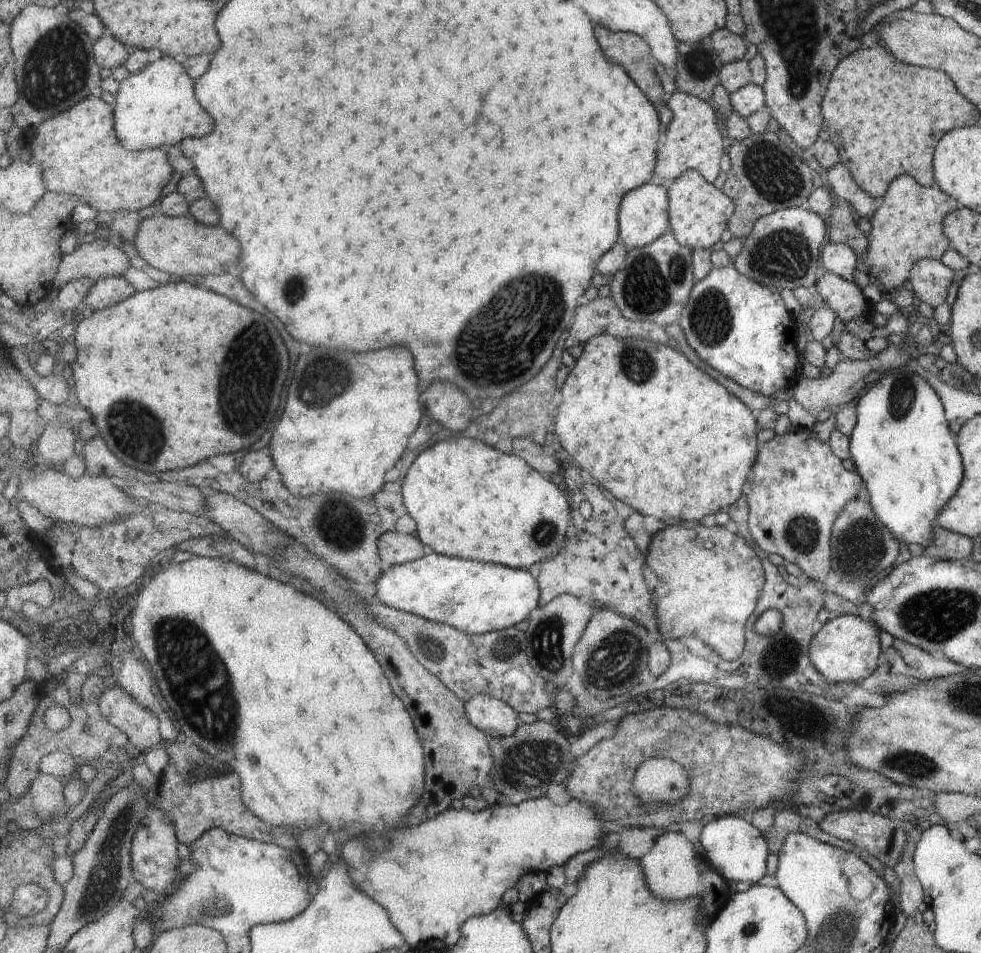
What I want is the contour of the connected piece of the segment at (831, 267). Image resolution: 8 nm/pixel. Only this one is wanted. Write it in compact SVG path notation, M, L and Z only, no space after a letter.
M830 243L823 246L820 253L820 261L822 267L831 274L836 274L853 284L853 276L855 276L855 258L856 254L845 244Z

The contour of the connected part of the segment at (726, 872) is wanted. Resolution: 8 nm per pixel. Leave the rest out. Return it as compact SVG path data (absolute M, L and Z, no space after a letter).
M734 815L716 817L715 820L702 826L698 843L709 858L713 870L725 880L745 881L757 884L765 874L765 862L768 850L764 835L752 823Z

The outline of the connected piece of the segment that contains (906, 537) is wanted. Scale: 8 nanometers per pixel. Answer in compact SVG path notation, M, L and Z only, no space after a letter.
M903 366L883 374L867 386L852 405L855 424L848 436L848 451L855 471L869 494L867 502L875 518L889 530L889 534L916 552L921 546L933 542L933 520L955 494L963 476L961 457L953 433L943 417L941 401L926 381Z

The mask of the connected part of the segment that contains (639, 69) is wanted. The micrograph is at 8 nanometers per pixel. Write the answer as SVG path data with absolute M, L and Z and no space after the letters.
M597 26L597 38L601 38L601 46L605 46L605 56L609 56L609 60L613 64L621 64L627 70L627 74L633 78L633 82L643 90L643 94L651 100L653 106L656 106L657 112L660 114L661 124L663 124L662 129L666 131L674 114L673 110L669 108L668 100L665 100L667 91L662 85L660 75L655 70L658 60L653 56L653 51L651 46L647 44L646 38L641 38L635 33L611 32L609 28L603 28L603 26Z

